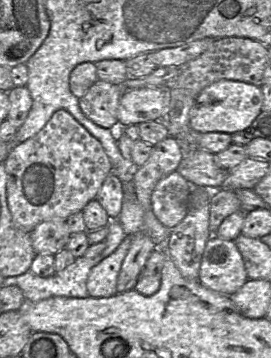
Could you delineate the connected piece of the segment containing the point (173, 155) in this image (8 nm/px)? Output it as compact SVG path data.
M172 136L152 146L151 154L148 160L138 168L134 167L134 188L138 202L144 210L151 209L151 195L159 180L176 171L182 160L182 148L179 142Z

